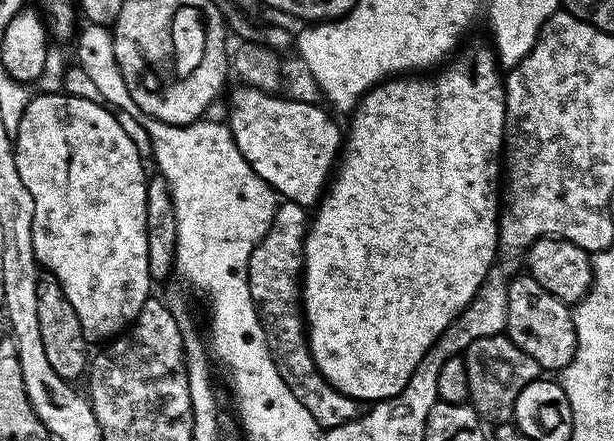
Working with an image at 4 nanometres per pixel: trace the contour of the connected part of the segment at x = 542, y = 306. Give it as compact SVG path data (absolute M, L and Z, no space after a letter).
M527 273L515 275L508 285L508 313L504 334L520 349L524 349L524 353L528 353L528 357L532 357L532 361L536 361L546 373L558 373L568 366L578 344L573 310L552 297L552 293L544 289L544 285L540 285Z

